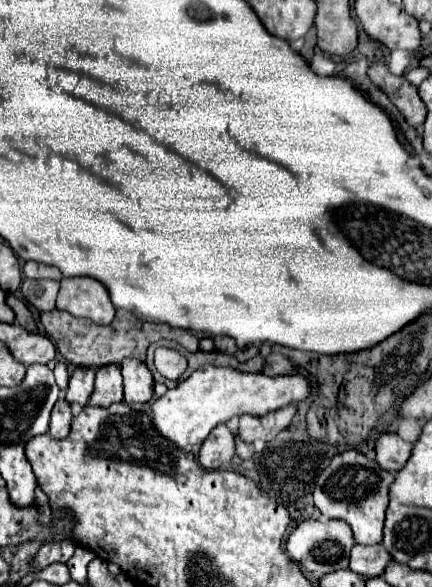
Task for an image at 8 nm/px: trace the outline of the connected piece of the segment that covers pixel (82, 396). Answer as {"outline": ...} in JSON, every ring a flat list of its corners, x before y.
{"outline":[[79,367,73,371,69,379,69,387,65,393,65,399,69,403,79,403,85,405,89,401,89,395,93,393,93,381,95,381,95,371,87,367]]}

